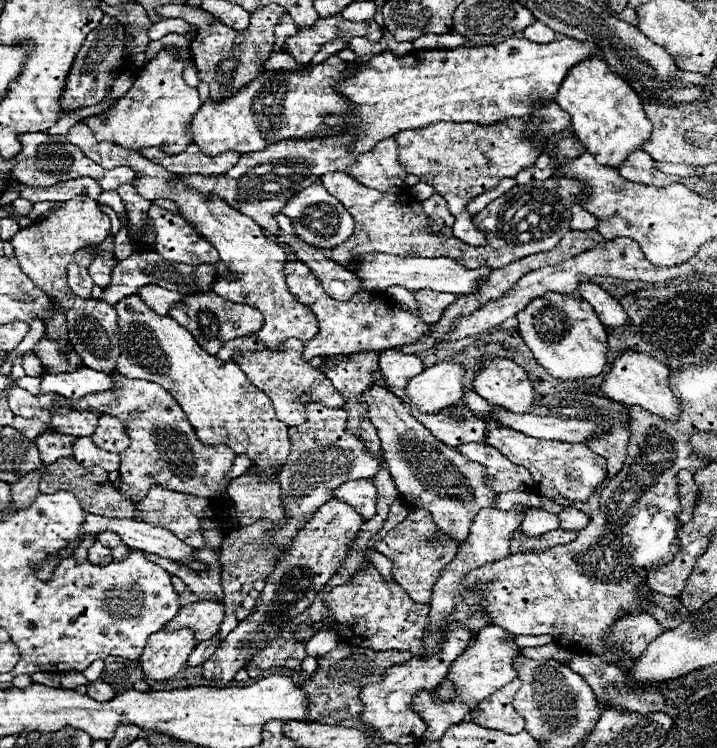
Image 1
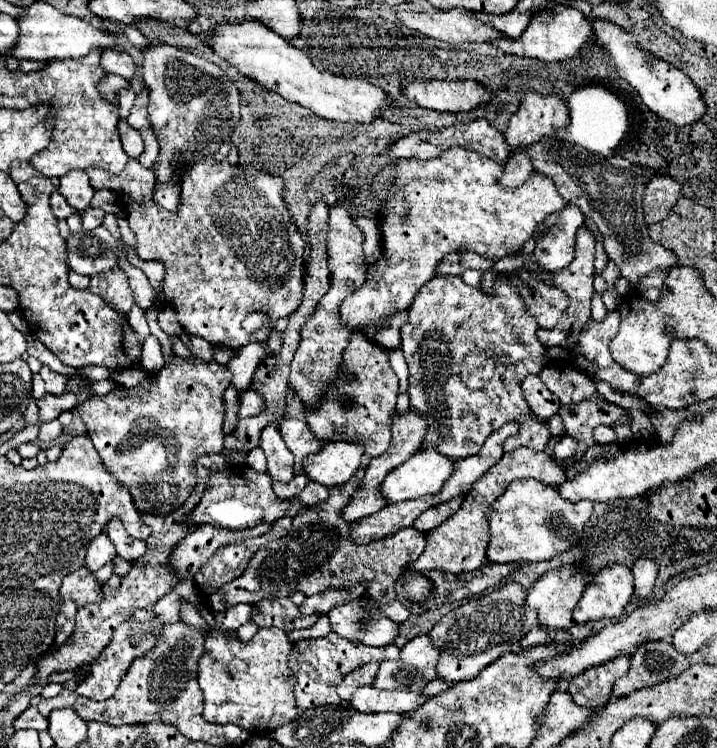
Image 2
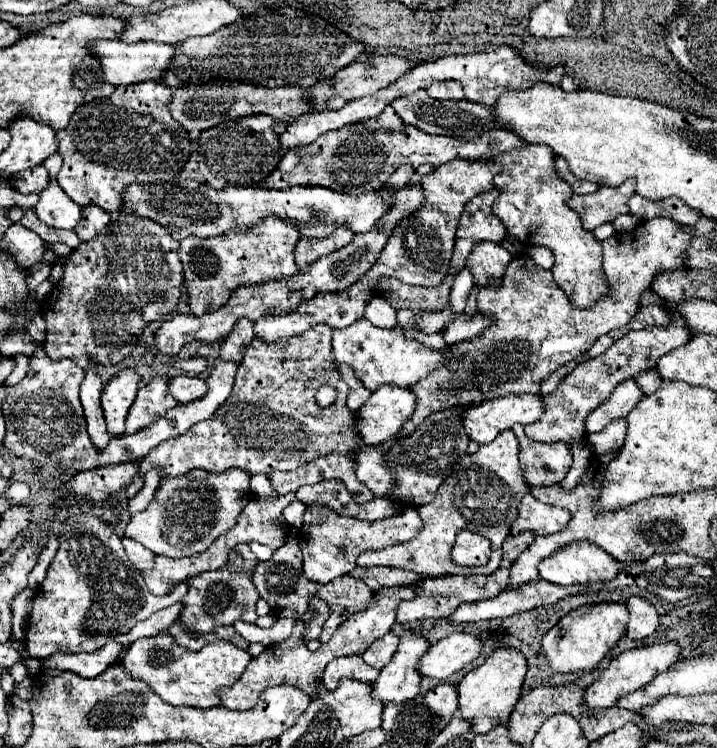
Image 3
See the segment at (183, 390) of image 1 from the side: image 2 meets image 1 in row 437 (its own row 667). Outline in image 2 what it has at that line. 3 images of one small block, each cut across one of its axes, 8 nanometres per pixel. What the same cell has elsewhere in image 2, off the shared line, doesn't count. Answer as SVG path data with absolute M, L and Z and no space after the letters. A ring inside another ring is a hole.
M260 628L248 644L244 644L234 630L212 630L206 638L204 654L198 660L198 684L204 694L204 720L210 724L236 724L248 732L266 732L296 720L302 708L296 704L294 698L294 678L288 668L290 648L292 642L280 628Z

